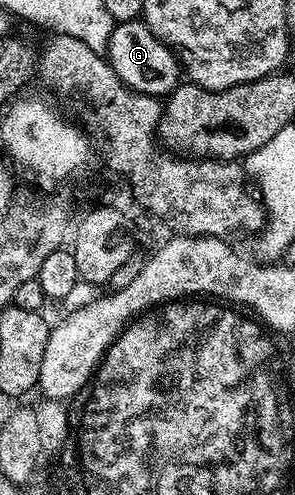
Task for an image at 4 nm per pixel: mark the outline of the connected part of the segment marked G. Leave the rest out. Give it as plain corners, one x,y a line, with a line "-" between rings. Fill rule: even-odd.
140,19
122,20
112,25
107,36
107,59
115,74
133,92
158,98
168,97
179,83
179,61
172,50

